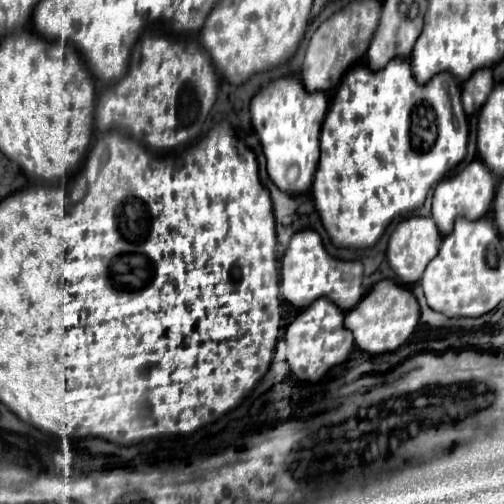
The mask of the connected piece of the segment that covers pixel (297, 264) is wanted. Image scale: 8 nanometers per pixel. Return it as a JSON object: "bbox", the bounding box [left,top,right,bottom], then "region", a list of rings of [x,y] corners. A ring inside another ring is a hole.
{"bbox":[280,229,362,311],"region":[[[302,229],[294,233],[292,241],[282,257],[282,281],[280,293],[294,307],[308,307],[318,297],[326,297],[342,311],[350,311],[362,297],[362,263],[346,261],[329,255],[322,239],[314,229]]]}

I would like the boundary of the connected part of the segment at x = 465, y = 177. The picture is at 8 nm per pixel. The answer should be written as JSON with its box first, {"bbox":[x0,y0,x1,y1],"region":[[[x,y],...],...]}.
{"bbox":[432,161,496,235],"region":[[[472,161],[458,175],[442,179],[436,185],[434,199],[432,199],[432,219],[436,221],[440,233],[448,235],[452,231],[456,217],[468,217],[468,219],[484,217],[492,205],[494,189],[496,189],[496,179],[482,161]]]}

